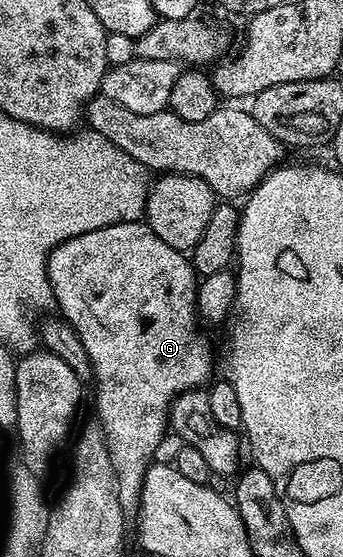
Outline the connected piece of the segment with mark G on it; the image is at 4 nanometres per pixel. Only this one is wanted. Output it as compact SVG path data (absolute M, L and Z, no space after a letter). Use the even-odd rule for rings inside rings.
M143 220L119 221L94 231L86 231L86 235L74 235L66 239L58 247L54 247L48 256L48 278L54 298L55 308L59 316L78 331L78 339L82 339L82 347L86 347L86 355L90 355L92 364L92 381L96 385L96 417L101 431L104 433L106 451L110 453L110 463L114 467L116 476L116 490L118 503L125 515L136 515L140 511L140 496L144 486L144 476L149 465L153 464L153 457L165 433L169 432L168 410L172 408L172 400L191 389L200 389L213 380L212 374L212 345L204 338L199 329L198 314L196 312L196 290L198 288L198 274L192 267L192 262L181 250L170 247L170 243L162 243L158 235Z

